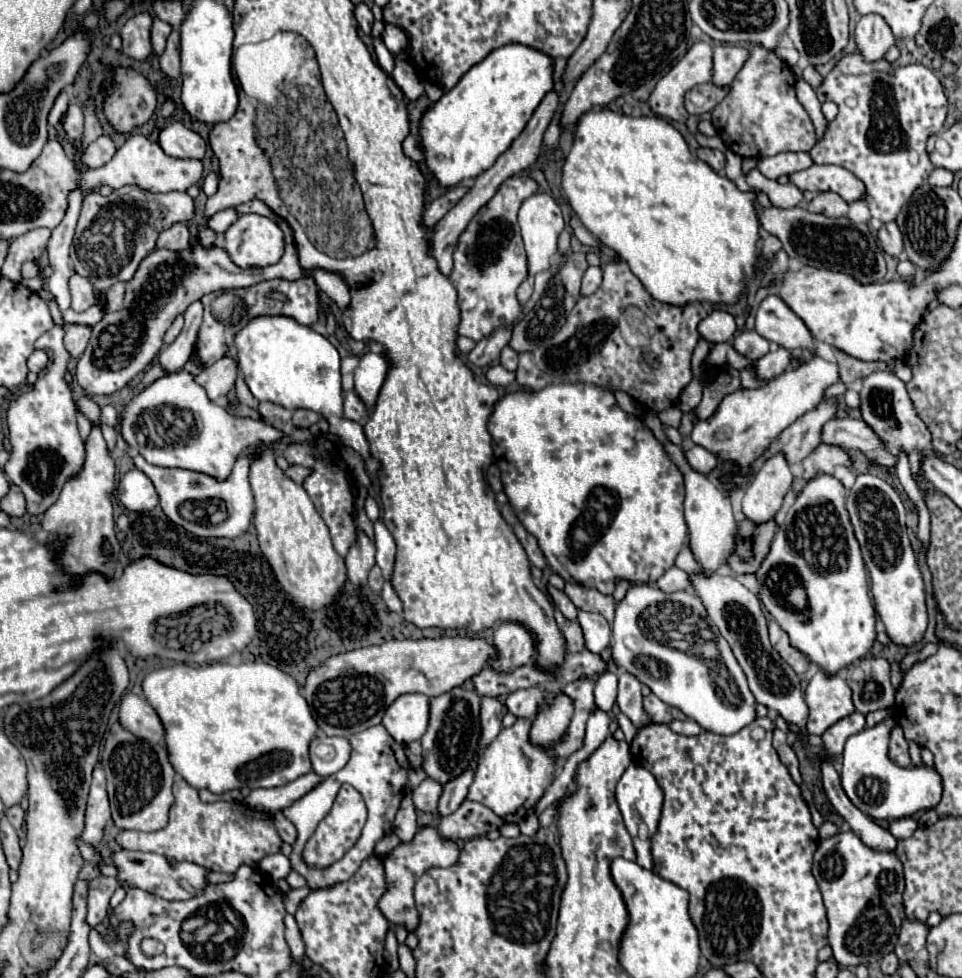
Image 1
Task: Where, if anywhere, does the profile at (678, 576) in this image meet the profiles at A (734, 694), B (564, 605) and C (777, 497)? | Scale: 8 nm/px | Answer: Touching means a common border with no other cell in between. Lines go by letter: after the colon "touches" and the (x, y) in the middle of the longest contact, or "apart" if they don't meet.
A: touches (671, 591)
B: apart
C: apart

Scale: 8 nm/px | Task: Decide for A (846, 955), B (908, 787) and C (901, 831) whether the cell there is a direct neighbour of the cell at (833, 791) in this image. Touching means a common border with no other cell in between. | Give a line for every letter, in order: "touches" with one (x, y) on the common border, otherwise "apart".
A: touches (866, 843)
B: touches (854, 803)
C: touches (891, 833)

